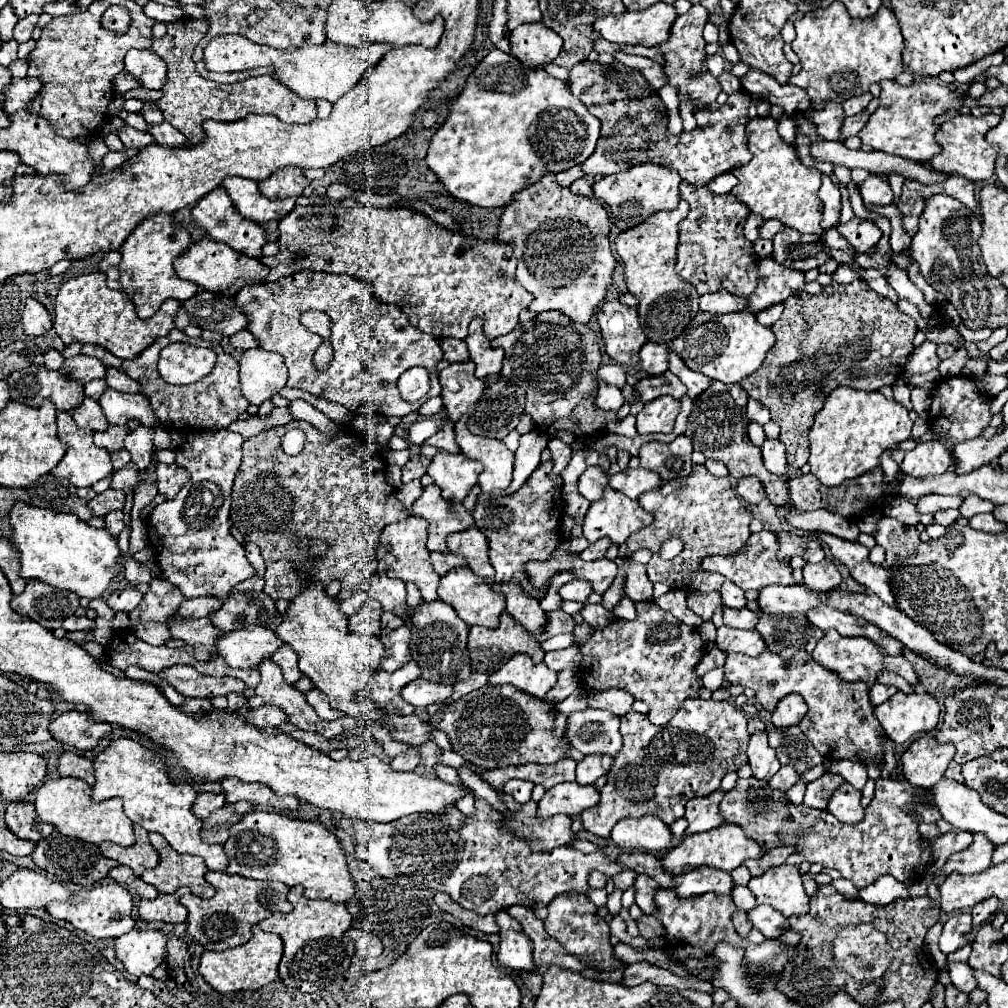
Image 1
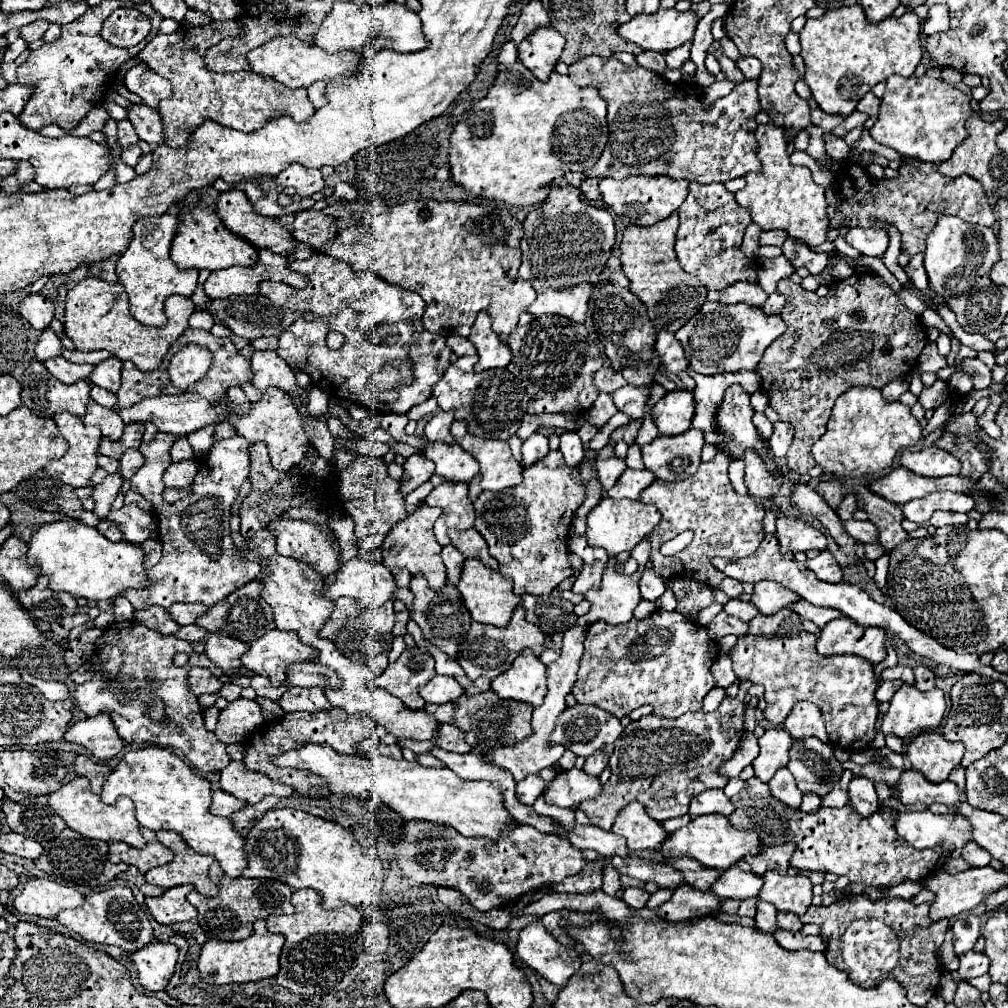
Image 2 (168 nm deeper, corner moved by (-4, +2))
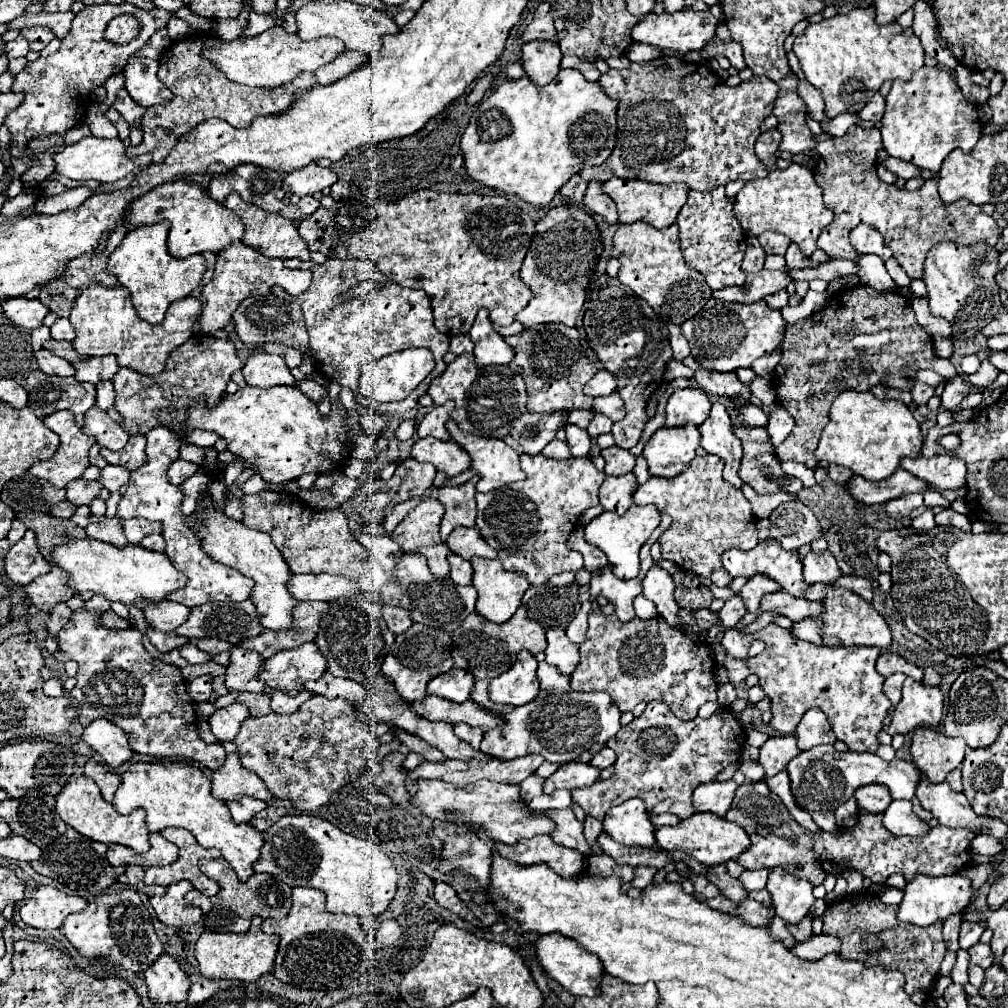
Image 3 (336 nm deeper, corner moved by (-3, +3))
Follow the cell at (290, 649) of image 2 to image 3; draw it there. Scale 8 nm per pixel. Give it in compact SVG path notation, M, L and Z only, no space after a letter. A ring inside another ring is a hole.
M307 642L291 650L277 650L271 658L263 660L259 678L273 690L297 696L307 680L317 680L325 670L327 662L317 644Z

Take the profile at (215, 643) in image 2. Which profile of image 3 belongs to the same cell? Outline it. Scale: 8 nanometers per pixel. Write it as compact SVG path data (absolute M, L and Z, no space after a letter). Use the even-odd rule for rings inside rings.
M231 646L229 664L225 672L225 684L233 692L263 692L265 684L257 678L261 670L261 656L255 650Z

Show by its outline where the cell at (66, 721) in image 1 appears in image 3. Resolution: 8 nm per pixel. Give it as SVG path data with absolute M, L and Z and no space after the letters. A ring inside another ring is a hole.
M103 718L93 720L83 730L81 740L85 744L89 744L103 758L103 762L107 762L113 768L127 762L133 754L129 748L125 732L121 732L119 726L111 724L109 720L103 720Z

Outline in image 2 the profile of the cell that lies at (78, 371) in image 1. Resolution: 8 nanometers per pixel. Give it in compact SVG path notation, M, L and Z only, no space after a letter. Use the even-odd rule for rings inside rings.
M62 355L52 357L50 361L44 361L46 369L62 383L76 383L78 379L88 379L88 375L92 373L92 365L76 365L66 361Z

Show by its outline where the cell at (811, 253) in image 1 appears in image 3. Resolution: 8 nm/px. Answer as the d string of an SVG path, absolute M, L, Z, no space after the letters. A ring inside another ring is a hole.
M791 244L787 248L785 260L787 260L787 268L815 268L817 266L817 262L813 262L811 258L807 258L807 256L801 254L801 250L797 248L797 244Z

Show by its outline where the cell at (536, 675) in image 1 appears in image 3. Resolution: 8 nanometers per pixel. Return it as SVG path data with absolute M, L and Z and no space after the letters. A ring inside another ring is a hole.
M521 650L513 668L491 680L489 694L497 704L523 706L533 702L539 694L537 660L533 658L533 654Z

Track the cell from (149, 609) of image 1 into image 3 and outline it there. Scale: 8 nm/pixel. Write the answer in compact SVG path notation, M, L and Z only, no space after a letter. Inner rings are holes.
M147 626L147 638L151 640L151 644L159 650L159 652L171 652L183 644L187 644L189 640L185 636L179 636L175 630L169 630L169 632L161 632L161 630L155 630L151 626Z

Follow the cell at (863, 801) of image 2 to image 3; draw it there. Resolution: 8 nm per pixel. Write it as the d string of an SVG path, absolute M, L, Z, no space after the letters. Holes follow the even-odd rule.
M869 784L869 786L861 786L855 790L853 794L857 798L857 804L861 810L867 810L867 812L885 812L885 808L889 806L891 802L891 796L889 796L889 790L881 784Z

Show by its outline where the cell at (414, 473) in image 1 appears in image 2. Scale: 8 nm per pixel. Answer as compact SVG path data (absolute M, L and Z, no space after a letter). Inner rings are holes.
M414 453L404 461L404 475L400 479L402 495L412 493L416 487L426 483L434 475L434 463L426 459L422 453Z

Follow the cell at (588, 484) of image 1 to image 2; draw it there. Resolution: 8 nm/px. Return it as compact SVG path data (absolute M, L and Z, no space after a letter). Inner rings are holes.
M606 445L604 449L598 451L598 457L596 457L596 469L598 469L598 479L604 487L604 491L608 491L620 477L622 471L626 471L626 461L616 457L614 453L614 445Z

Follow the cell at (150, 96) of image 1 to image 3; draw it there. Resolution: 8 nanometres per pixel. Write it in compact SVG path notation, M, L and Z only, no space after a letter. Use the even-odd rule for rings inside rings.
M116 74L108 78L104 87L107 91L107 98L101 103L101 111L106 112L114 103L117 92L125 87L124 77L122 74Z

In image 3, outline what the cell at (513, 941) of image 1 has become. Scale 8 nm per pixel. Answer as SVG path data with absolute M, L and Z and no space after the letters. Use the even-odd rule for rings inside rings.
M559 934L537 936L535 952L537 952L539 964L545 970L545 974L551 976L553 980L557 980L561 984L561 988L565 988L573 996L593 996L593 992L597 992L597 980L603 974L601 962L593 954L581 950L581 946L575 940L559 936Z

